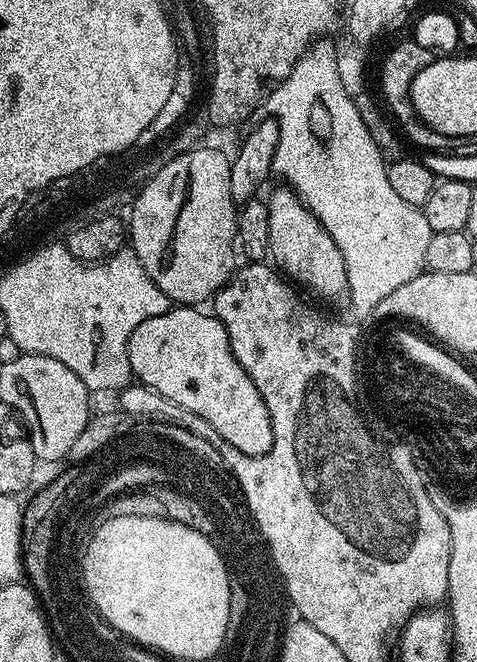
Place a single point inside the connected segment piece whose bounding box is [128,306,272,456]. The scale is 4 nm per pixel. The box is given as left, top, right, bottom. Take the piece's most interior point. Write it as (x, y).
(184, 356)

